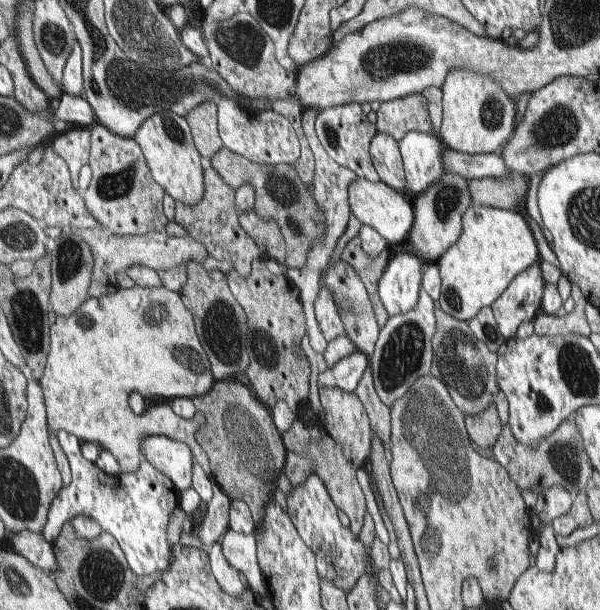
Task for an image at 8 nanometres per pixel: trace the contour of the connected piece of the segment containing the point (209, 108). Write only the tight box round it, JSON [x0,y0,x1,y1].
[184,101,224,162]

